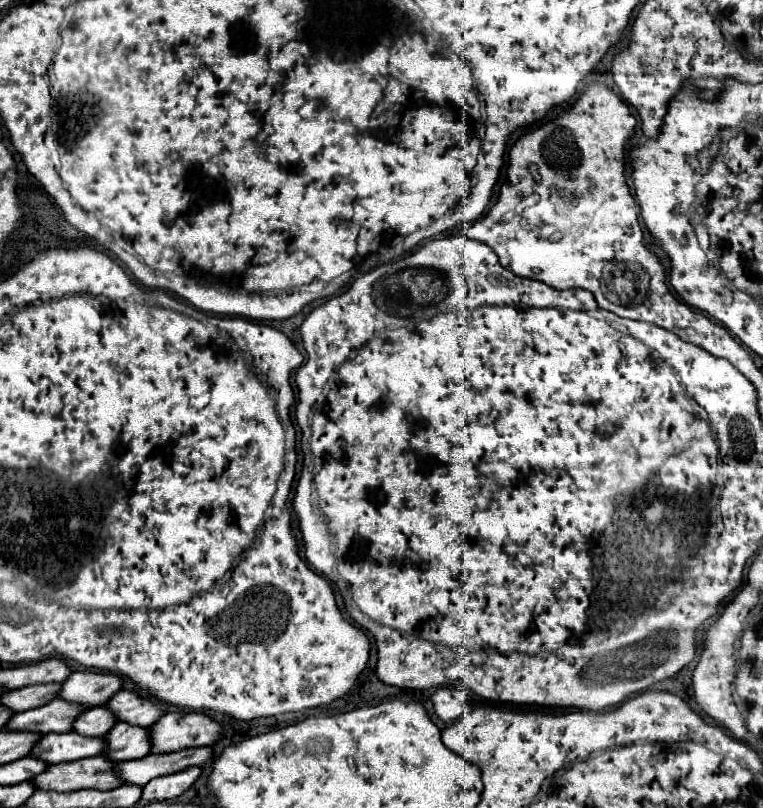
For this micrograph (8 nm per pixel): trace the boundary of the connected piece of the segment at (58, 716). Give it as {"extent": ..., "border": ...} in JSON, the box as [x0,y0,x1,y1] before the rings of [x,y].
{"extent":[5,698,79,734],"border":[[[57,698],[35,710],[27,710],[11,716],[11,720],[5,724],[5,730],[9,732],[25,730],[35,734],[69,732],[71,720],[75,720],[75,716],[79,716],[79,708],[71,708],[71,704]]]}

